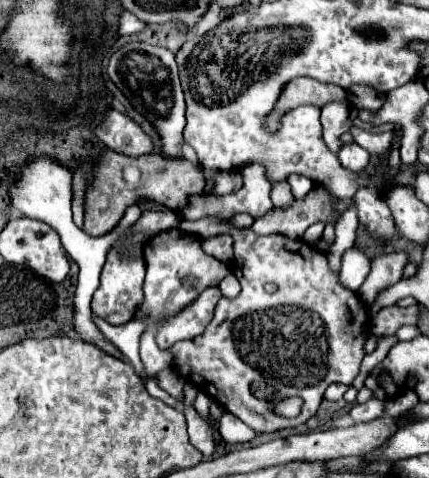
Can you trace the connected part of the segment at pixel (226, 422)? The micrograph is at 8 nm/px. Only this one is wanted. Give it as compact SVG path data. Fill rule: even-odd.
M224 412L224 416L220 418L220 424L218 424L218 432L222 436L224 442L250 442L256 438L256 432L252 428L248 428L244 422L240 422L236 416Z

